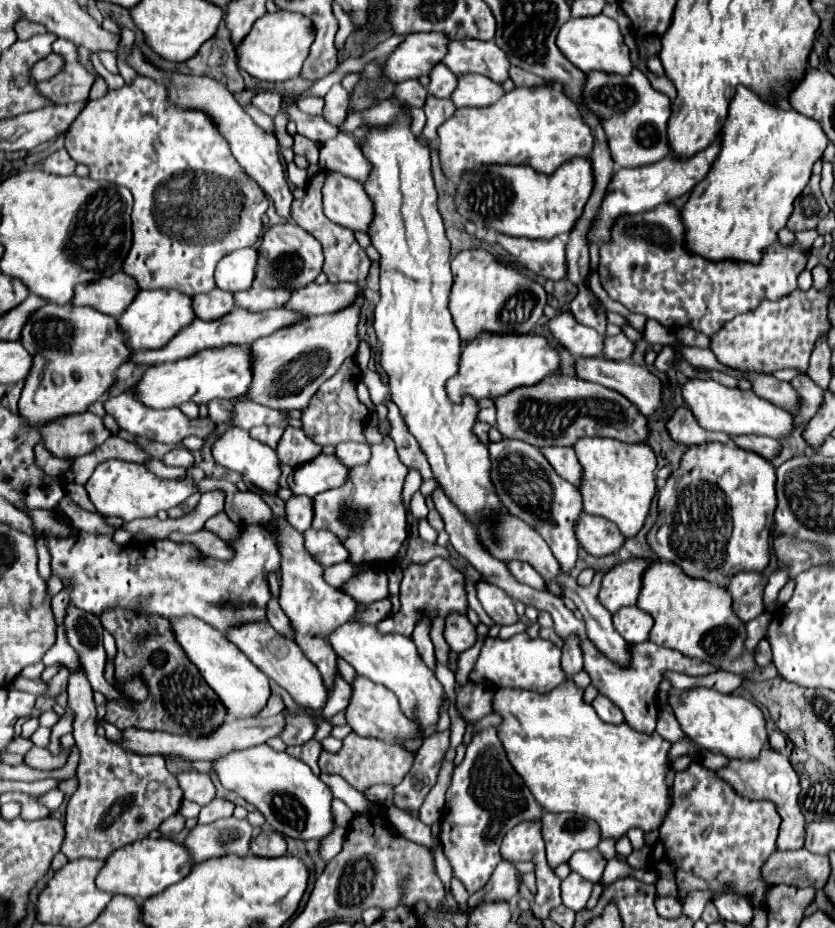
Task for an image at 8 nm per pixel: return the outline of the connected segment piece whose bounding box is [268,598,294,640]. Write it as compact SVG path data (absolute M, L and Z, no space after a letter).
M272 598L272 600L268 602L268 622L270 622L270 626L272 626L276 632L282 632L282 636L294 640L294 628L292 628L292 624L290 624L290 618L282 612L282 608L280 608L280 604L278 604L276 598Z

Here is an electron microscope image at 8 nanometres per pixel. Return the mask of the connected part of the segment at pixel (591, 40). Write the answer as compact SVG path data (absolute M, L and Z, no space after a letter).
M604 14L592 18L570 18L566 24L562 24L556 44L562 50L562 54L582 72L604 70L604 72L618 72L626 76L632 70L630 52L628 46L624 46L624 38L618 30L618 24Z

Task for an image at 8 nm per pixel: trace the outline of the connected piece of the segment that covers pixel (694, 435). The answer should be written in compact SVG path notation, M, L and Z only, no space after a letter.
M686 406L678 408L674 416L666 424L670 436L686 446L694 444L704 444L704 442L722 442L722 444L732 444L732 436L726 436L722 432L706 432L698 420L694 420L694 414L688 412Z

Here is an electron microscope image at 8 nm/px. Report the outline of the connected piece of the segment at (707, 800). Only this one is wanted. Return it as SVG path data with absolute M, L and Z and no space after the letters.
M692 760L686 770L676 772L672 794L674 806L662 822L658 842L652 846L650 854L650 864L654 864L654 870L658 874L656 896L670 894L684 902L684 898L694 890L710 890L714 898L722 894L736 894L744 896L754 908L764 908L772 884L764 880L762 866L776 850L776 838L780 828L780 816L774 804L770 800L748 800L736 794L726 780L722 780L714 770L704 768L698 760Z

